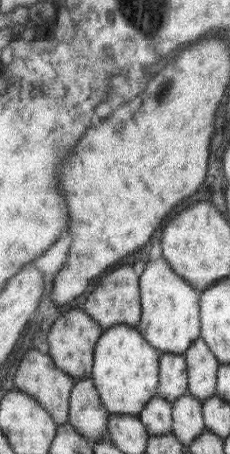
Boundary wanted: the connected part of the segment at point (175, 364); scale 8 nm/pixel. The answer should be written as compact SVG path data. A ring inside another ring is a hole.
M165 353L162 359L161 395L173 402L188 395L191 389L189 369L187 354Z

